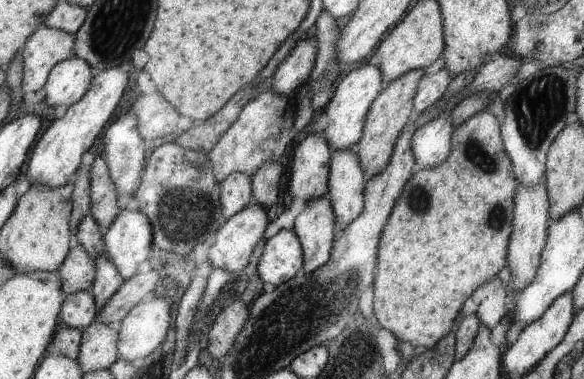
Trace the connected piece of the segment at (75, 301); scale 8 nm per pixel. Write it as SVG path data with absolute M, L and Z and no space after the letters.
M88 291L68 294L61 317L64 325L83 331L97 319L97 308Z

